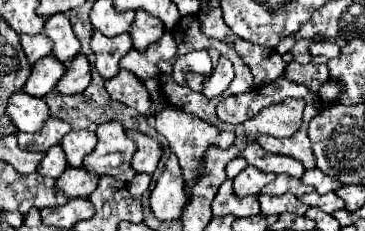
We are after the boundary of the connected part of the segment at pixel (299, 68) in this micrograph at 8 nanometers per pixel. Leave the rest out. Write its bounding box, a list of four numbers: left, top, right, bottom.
[285,62,330,92]

